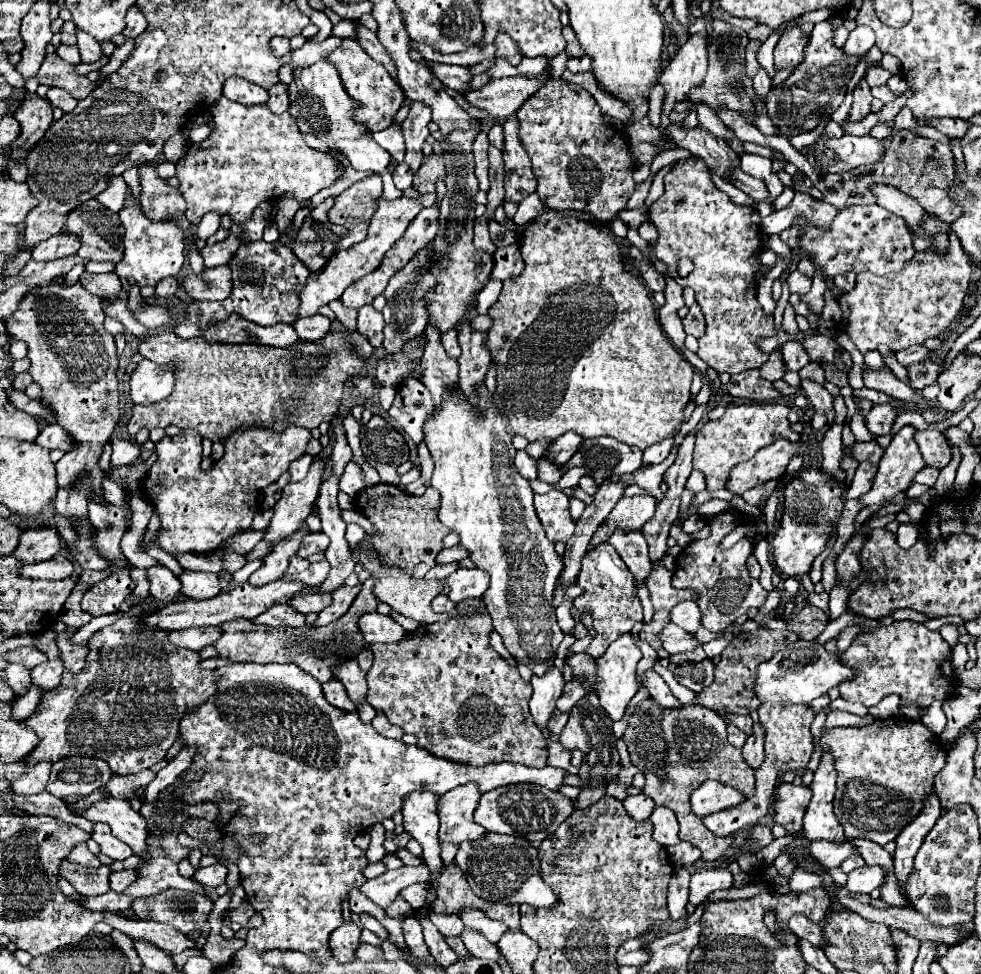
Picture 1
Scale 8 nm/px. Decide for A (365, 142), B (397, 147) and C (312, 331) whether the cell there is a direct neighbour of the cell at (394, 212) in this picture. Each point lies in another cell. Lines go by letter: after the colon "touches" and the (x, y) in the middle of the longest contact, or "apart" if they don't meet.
A: touches (391, 198)
B: apart
C: touches (307, 316)

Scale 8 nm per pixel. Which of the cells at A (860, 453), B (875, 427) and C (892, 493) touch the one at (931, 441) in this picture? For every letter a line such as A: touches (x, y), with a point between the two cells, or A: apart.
A: apart
B: apart
C: touches (918, 448)

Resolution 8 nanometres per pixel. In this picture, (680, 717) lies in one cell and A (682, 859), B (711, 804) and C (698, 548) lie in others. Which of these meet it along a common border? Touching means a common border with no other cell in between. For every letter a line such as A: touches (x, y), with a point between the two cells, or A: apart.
A: touches (693, 845)
B: touches (719, 783)
C: apart

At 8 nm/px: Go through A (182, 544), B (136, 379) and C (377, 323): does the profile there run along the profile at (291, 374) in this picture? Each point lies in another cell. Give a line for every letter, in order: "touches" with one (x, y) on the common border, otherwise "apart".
A: touches (267, 427)
B: touches (165, 364)
C: touches (365, 338)

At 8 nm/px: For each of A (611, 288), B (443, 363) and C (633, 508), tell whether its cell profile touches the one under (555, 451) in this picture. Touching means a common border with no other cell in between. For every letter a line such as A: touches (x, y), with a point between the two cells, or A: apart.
A: touches (571, 431)
B: apart
C: apart

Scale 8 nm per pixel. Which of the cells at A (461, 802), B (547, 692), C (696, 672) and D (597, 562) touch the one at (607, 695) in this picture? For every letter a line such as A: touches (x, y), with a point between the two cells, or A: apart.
A: apart
B: apart
C: apart
D: touches (611, 643)

